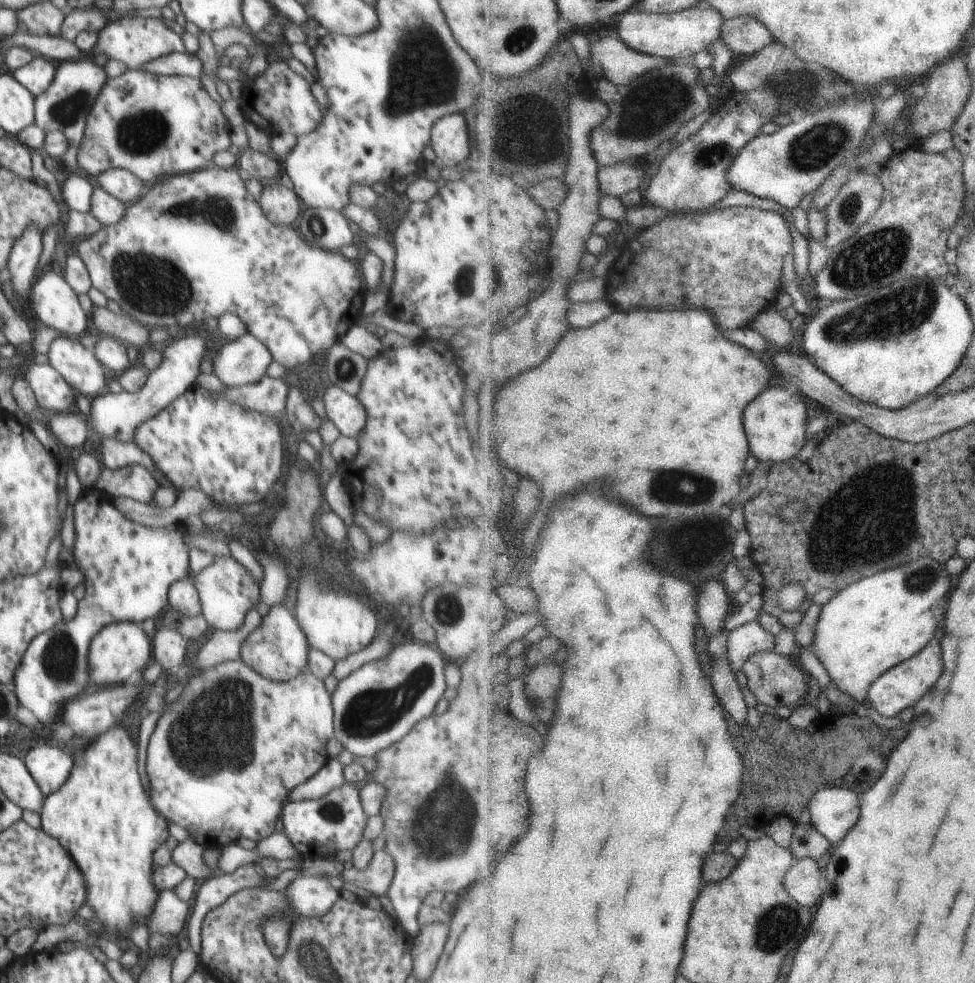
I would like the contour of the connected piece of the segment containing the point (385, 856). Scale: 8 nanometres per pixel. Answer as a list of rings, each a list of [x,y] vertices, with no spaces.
[[[385,849],[376,850],[364,870],[356,870],[354,867],[344,869],[340,879],[344,883],[364,888],[374,896],[384,896],[392,886],[396,869],[397,864],[394,862],[394,858]]]

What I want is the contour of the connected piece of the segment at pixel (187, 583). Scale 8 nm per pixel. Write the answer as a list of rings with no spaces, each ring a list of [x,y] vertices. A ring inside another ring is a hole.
[[[190,577],[174,582],[168,592],[168,608],[175,610],[186,618],[201,614],[200,597]]]

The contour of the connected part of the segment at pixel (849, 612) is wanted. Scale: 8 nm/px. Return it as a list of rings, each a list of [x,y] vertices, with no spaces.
[[[930,557],[862,579],[840,591],[826,604],[814,640],[816,655],[828,670],[831,682],[836,682],[842,692],[854,696],[857,703],[870,700],[872,687],[884,674],[920,654],[932,640],[938,624],[944,620],[948,592],[950,578],[946,563],[940,564]]]

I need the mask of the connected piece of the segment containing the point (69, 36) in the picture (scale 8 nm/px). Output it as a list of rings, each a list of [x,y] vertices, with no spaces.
[[[94,7],[90,10],[66,11],[60,37],[64,40],[74,41],[80,32],[100,32],[112,19],[106,11]]]

